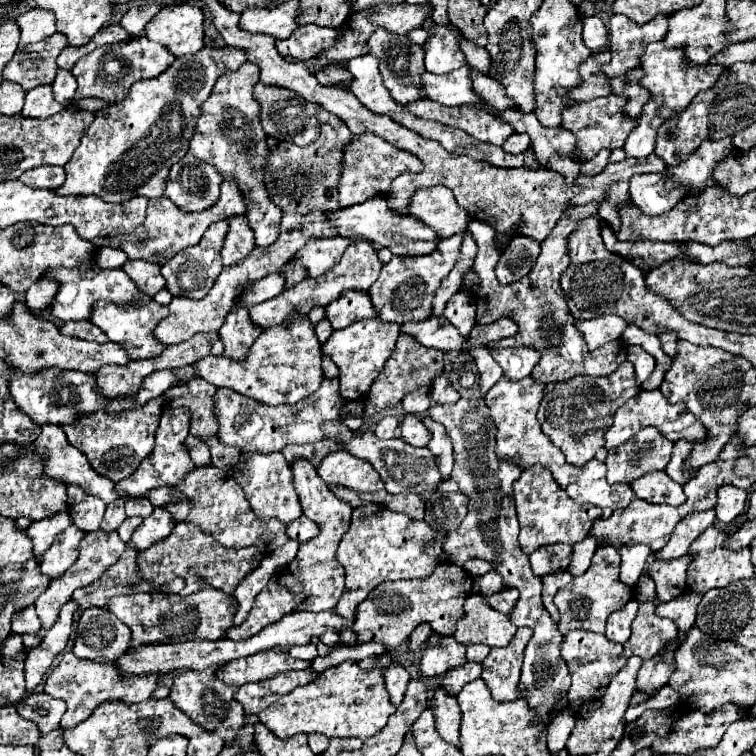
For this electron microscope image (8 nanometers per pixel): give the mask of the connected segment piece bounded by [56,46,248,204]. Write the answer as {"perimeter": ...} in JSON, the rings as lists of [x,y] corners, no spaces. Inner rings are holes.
{"perimeter":[[[202,48],[192,58],[176,58],[158,78],[134,82],[122,102],[96,114],[76,154],[64,166],[66,180],[56,192],[62,196],[96,194],[116,204],[134,196],[162,196],[170,166],[188,152],[202,102],[224,72],[238,70],[244,62],[248,56],[242,48]]]}

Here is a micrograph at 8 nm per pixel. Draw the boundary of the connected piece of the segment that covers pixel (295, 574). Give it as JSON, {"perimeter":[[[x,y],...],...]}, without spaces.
{"perimeter":[[[296,458],[292,464],[292,474],[294,474],[294,488],[300,496],[300,504],[304,510],[304,516],[314,520],[320,528],[320,534],[304,544],[300,544],[296,558],[284,568],[284,578],[286,578],[286,588],[292,594],[306,594],[304,602],[298,604],[296,610],[310,610],[310,612],[324,612],[330,610],[338,604],[342,590],[344,590],[344,570],[336,562],[336,546],[340,544],[342,536],[348,532],[350,526],[350,516],[352,508],[338,500],[330,488],[318,478],[316,468],[306,460],[306,458]]]}

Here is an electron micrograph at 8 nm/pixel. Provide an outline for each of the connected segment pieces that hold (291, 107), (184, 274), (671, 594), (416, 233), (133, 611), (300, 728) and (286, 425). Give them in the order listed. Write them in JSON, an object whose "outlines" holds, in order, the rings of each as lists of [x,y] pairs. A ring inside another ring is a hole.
{"outlines":[[[[256,84],[254,98],[262,106],[260,118],[262,118],[264,132],[268,136],[276,138],[278,142],[292,142],[296,146],[308,146],[320,136],[320,120],[318,120],[320,106],[304,102],[304,98],[300,98],[300,94],[278,88],[278,86],[272,88],[272,86],[264,86],[264,84]]],[[[226,220],[212,224],[202,240],[196,246],[188,246],[184,250],[180,250],[180,254],[172,256],[162,268],[162,276],[166,278],[166,290],[172,296],[186,296],[186,298],[202,298],[204,294],[208,294],[208,290],[214,286],[220,270],[222,270],[222,258],[220,258],[220,248],[222,248],[222,240],[226,236],[228,224]]],[[[686,554],[674,560],[652,560],[648,566],[648,576],[656,582],[656,594],[662,602],[668,602],[684,592],[686,586],[686,568],[692,562],[694,554]]],[[[374,196],[362,204],[338,208],[334,212],[326,212],[326,220],[338,230],[340,236],[350,236],[350,238],[366,238],[378,246],[386,246],[392,254],[400,256],[426,256],[432,254],[438,246],[438,238],[434,230],[424,226],[420,220],[412,216],[400,216],[392,212],[384,200],[384,196]]],[[[204,582],[202,588],[190,596],[166,592],[114,596],[108,600],[106,608],[132,630],[132,640],[136,644],[180,644],[196,638],[222,638],[224,630],[232,626],[232,620],[236,616],[234,598],[224,590],[210,586],[208,582]]],[[[394,652],[376,656],[372,670],[364,670],[358,666],[358,662],[346,660],[324,670],[310,684],[294,688],[290,694],[280,698],[280,702],[268,706],[268,710],[264,710],[264,714],[260,714],[258,718],[278,738],[288,738],[296,732],[320,732],[328,738],[356,736],[366,740],[380,728],[384,728],[388,716],[396,710],[390,704],[390,697],[384,687],[384,672],[390,664],[398,664],[398,656]]],[[[328,380],[320,384],[320,388],[296,402],[296,404],[280,404],[280,406],[268,406],[262,402],[256,402],[254,398],[244,398],[244,394],[236,394],[228,388],[218,388],[214,398],[214,416],[218,420],[218,432],[216,438],[224,446],[240,448],[242,454],[270,454],[280,452],[284,446],[290,444],[310,444],[324,438],[320,426],[326,420],[338,420],[338,410],[342,406],[342,398],[338,392],[338,380]]]]}

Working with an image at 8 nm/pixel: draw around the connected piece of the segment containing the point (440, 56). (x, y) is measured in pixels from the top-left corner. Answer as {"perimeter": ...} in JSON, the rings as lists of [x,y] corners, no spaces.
{"perimeter":[[[432,24],[428,40],[422,46],[426,54],[426,70],[432,74],[448,74],[466,64],[460,40],[462,34],[454,24]]]}

